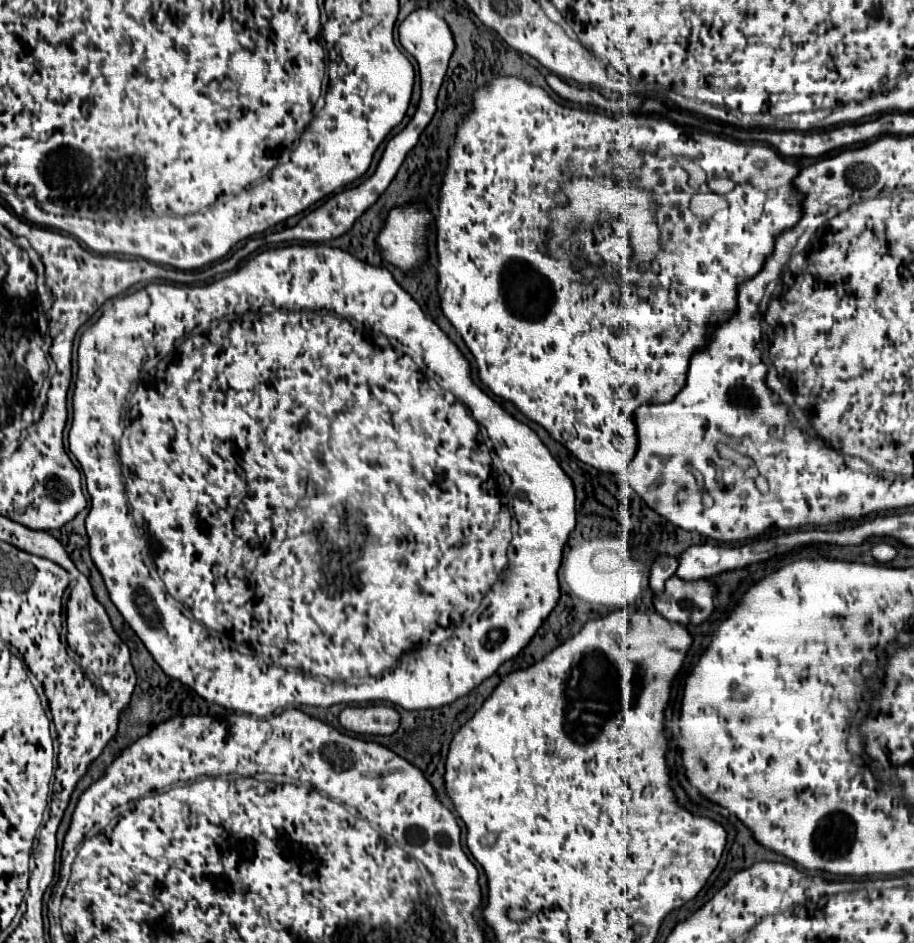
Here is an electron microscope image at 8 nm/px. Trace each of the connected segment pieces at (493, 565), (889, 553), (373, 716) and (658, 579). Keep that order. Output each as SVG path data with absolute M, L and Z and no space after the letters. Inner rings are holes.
M313 243L313 244L311 244L311 245L288 245L288 247L278 247L278 249L268 249L268 251L262 251L262 252L261 252L261 253L258 253L258 254L257 254L257 255L256 255L256 257L251 257L251 258L249 258L249 259L248 259L248 260L247 260L247 261L246 261L246 263L244 263L244 265L242 265L242 267L240 267L240 269L236 269L236 271L234 271L234 273L230 273L230 275L228 275L228 277L222 277L222 279L218 279L218 281L214 281L214 283L208 283L208 285L170 285L170 283L168 283L168 285L166 285L166 283L152 283L152 285L148 285L148 287L144 287L144 289L140 289L140 291L136 291L136 293L132 293L132 295L122 295L122 297L114 297L114 299L110 299L110 301L108 301L108 303L106 303L106 305L104 305L104 313L102 313L102 317L100 317L100 319L98 319L98 321L96 321L96 323L94 323L94 325L90 325L90 327L88 327L88 329L86 329L86 331L84 331L84 335L82 335L82 337L80 337L80 345L78 345L78 377L76 377L76 389L74 389L74 401L72 401L72 403L74 403L74 421L72 421L72 429L70 429L70 451L72 451L72 453L74 453L74 457L76 457L76 459L78 459L78 463L80 463L80 467L82 467L82 471L84 471L84 477L86 477L86 489L88 489L88 493L90 493L90 503L92 503L92 509L90 509L90 513L88 513L88 517L86 517L86 531L88 531L88 547L90 547L90 555L92 555L92 561L94 561L94 563L96 563L96 567L98 567L98 571L100 571L100 573L102 573L102 577L104 577L104 583L106 583L106 587L108 587L108 593L110 593L110 599L112 599L112 603L114 603L114 605L116 605L116 607L118 607L118 611L120 611L120 613L122 613L122 617L124 617L124 619L126 619L126 623L130 623L130 627L132 627L132 629L134 629L134 631L136 631L136 635L138 635L138 637L140 637L140 639L142 639L142 643L144 643L144 645L146 645L146 649L148 649L148 651L150 651L150 653L152 653L152 657L154 657L154 659L156 659L156 663L158 663L158 665L160 665L160 667L162 667L162 671L164 671L164 673L166 673L166 675L170 675L170 677L174 677L174 679L178 679L178 681L182 681L182 683L184 683L184 685L188 685L188 687L192 687L192 689L194 689L194 691L196 691L196 693L198 693L198 695L200 695L200 697L204 697L204 699L206 699L206 701L208 701L208 703L216 703L216 705L220 705L220 707L226 707L226 709L232 709L232 711L234 711L234 712L238 712L238 713L248 713L248 715L254 715L254 716L256 716L256 717L266 717L266 716L268 716L268 715L272 715L272 714L273 714L273 713L275 713L275 711L276 711L276 710L277 710L277 711L278 711L278 710L280 710L280 707L282 707L282 709L284 709L284 707L294 707L294 705L320 705L320 707L330 707L330 705L336 705L336 704L341 704L341 703L344 703L344 704L350 704L350 703L352 703L352 704L354 704L354 703L355 703L355 704L366 704L366 703L367 703L367 702L368 702L368 703L371 703L371 702L376 702L376 703L379 703L379 702L383 702L383 701L384 701L384 702L388 702L388 703L392 703L392 705L398 705L398 707L404 707L404 709L438 709L438 707L442 707L442 705L448 705L448 703L452 703L452 701L456 701L456 699L458 699L458 697L462 697L462 695L466 695L466 693L468 693L468 691L472 691L472 689L474 689L474 687L476 687L476 685L480 685L480 683L482 683L482 681L484 681L484 679L488 679L488 677L490 677L490 675L494 675L494 673L496 673L496 671L498 671L498 667L500 667L500 665L502 665L502 663L504 663L504 661L508 661L508 659L512 659L512 657L516 657L516 655L518 655L518 653L520 653L520 651L522 651L522 649L524 649L524 647L526 647L526 645L528 645L528 643L530 643L530 639L532 639L532 637L534 637L534 635L536 635L536 631L538 631L538 629L540 629L540 627L542 627L542 623L544 623L544 621L546 621L546 617L548 617L548 615L550 615L550 611L552 611L552 609L554 609L554 607L556 607L556 603L558 603L558 597L560 597L560 581L558 581L558 569L560 569L560 563L562 563L562 549L564 549L564 543L566 543L566 539L568 539L568 535L570 535L570 531L572 531L572 529L574 529L574 525L576 525L576 495L574 495L574 487L572 487L572 481L570 481L570 477L568 477L568 475L566 475L566 473L564 473L564 471L562 471L562 469L560 469L560 465L558 465L558 463L556 463L556 459L554 459L554 457L552 457L552 455L550 455L550 451L548 451L548 449L546 449L546 445L544 445L544 443L542 443L542 441L540 441L540 437L538 437L538 435L536 435L536 433L534 433L534 431L532 431L532 429L530 429L530 427L528 427L528 425L524 425L524 423L520 423L520 421L518 421L518 419L514 419L514 417L512 417L512 415L510 415L510 413L508 413L508 411L506 411L506 409L504 409L504 407L502 407L502 405L500 405L500 403L496 403L496 401L494 401L494 399L490 399L490 397L488 397L488 395L486 395L486 393L484 393L484 391L482 391L482 389L480 389L480 387L478 387L478 385L476 385L476 383L474 383L474 381L472 381L472 371L470 371L470 363L468 363L468 359L466 359L466 357L464 357L464 355L462 355L462 351L460 351L460 349L458 349L458 347L456 347L456 345L454 345L454 343L452 343L452 341L450 341L450 337L446 337L446 333L444 333L444 331L442 331L442 329L440 329L440 327L438 327L438 325L436 325L436 323L434 323L434 321L432 321L432 319L428 319L428 317L426 317L426 315L424 315L424 311L422 311L422 309L420 309L420 307L418 307L418 303L416 303L416 301L414 301L414 299L412 299L412 297L410 297L410 295L408 295L408 293L406 293L406 291L404 291L404 289L402 289L402 287L400 287L400 285L398 285L398 283L396 283L396 281L394 281L394 277L392 277L392 273L390 273L390 271L388 271L388 269L386 269L386 267L372 267L372 265L368 265L368 263L362 263L362 261L360 261L360 259L356 259L356 257L352 257L352 255L350 255L350 253L346 253L346 251L342 251L342 249L334 249L334 247L331 247L331 246L328 246L328 244L325 244L325 243L320 243L320 244L317 244L317 243L315 243L315 244L314 244L314 243ZM386 293L388 293L388 295L392 295L392 303L388 303L388 305L386 305L386 303L384 303L384 299L386 299L386 297L384 297L384 295L386 295ZM266 303L270 303L270 305L274 305L274 307L276 307L276 309L274 309L274 311L270 311L270 313L266 313L266 311L264 311L264 309L262 309L262 307L264 307L264 305L266 305ZM210 323L214 323L214 327L212 327L212 329L210 329L210 331L208 331L208 333L198 333L198 335L188 335L188 333L192 333L192 331L194 331L194 329L196 329L196 331L206 331L206 327L210 327ZM160 349L170 349L170 355L158 355L158 353L160 353ZM148 359L156 359L156 361L158 361L158 363L156 363L156 369L152 369L152 371L150 371L150 369L146 369L146 371L142 371L142 367L144 367L144 363L146 363L146 361L148 361ZM134 383L136 383L136 385L138 385L138 387L136 387L136 391L134 391L134 395L132 395L132 399L130 399L130 403L128 403L128 405L126 405L126 411L124 411L124 408L123 408L123 405L124 405L124 403L125 403L125 401L126 401L126 399L127 399L127 396L128 396L128 395L129 395L129 393L128 393L128 394L126 394L126 391L130 391L130 387L134 387ZM478 423L482 423L482 427L486 427L486 433L488 433L488 435L490 435L490 441L492 441L492 444L493 444L493 448L492 448L492 459L490 459L490 451L488 451L488 447L486 447L486 443L484 443L484 439L482 439L482 437L480 437L480 425L478 425ZM119 440L120 440L120 463L122 463L122 473L124 473L124 475L126 475L126 489L128 489L128 497L127 497L127 493L126 493L126 491L125 491L125 485L124 485L124 483L123 483L123 482L125 482L125 480L124 480L124 477L123 477L123 476L122 476L122 475L121 475L121 466L120 466L120 464L119 464L119 458L118 458L118 448L117 448L117 446L118 446L118 445L116 445L116 444L118 444L118 442L119 442ZM492 460L493 460L493 466L495 466L495 465L496 465L496 466L497 466L497 469L498 469L498 471L506 471L506 475L510 475L510 495L512 495L512 504L511 504L511 497L509 497L509 500L508 500L508 504L507 504L507 505L506 505L506 491L504 491L504 485L502 485L502 481L500 481L500 477L498 477L498 479L496 479L496 475L494 475L494 467L492 467ZM128 501L130 501L130 505L132 505L132 509L134 509L134 511L132 511L132 515L134 515L134 519L136 519L136 521L140 521L140 523L138 523L138 525L140 525L140 527L144 527L144 531L146 531L146 537L142 537L142 535L140 535L140 533L138 533L138 531L140 531L140 530L139 530L139 529L141 529L141 528L140 528L140 527L137 527L137 525L136 525L136 523L135 523L135 522L134 522L134 519L133 519L133 517L132 517L132 515L131 515L131 513L130 513L130 510L129 510L129 506L128 506ZM508 545L510 545L510 546L509 546L509 548L516 548L516 549L514 549L514 554L513 554L513 555L510 555L510 567L506 567L506 569L505 569L505 570L504 570L504 571L502 571L502 569L504 569L504 565L506 565L506 561L508 561L508 559L506 559L506 549L508 549ZM182 607L188 607L188 609L190 609L190 611L192 611L192 617L186 617L186 615L184 615L184 613L182 613Z
M878 543L878 545L874 545L872 555L874 555L874 559L876 559L878 563L888 563L888 561L894 559L896 549L894 549L890 543Z
M386 705L346 707L338 719L344 729L360 735L390 735L400 727L400 713Z
M658 555L654 559L652 569L650 569L650 579L648 579L648 585L654 595L662 593L664 583L676 573L676 569L678 569L678 559L672 555Z

